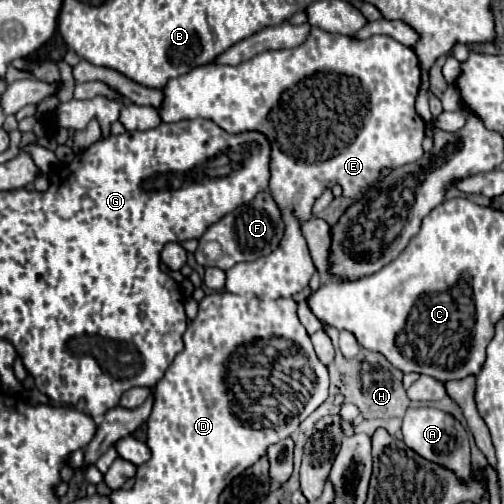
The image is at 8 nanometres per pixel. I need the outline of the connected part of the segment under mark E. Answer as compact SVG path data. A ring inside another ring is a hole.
M313 27L301 47L265 51L235 67L209 63L181 77L169 79L163 91L165 99L159 109L165 123L201 117L217 123L227 133L237 135L245 131L259 131L271 141L269 191L283 213L283 221L287 225L285 237L281 239L279 249L271 255L233 265L227 271L225 283L229 293L257 299L279 299L293 297L305 289L315 273L315 265L301 233L301 225L311 217L311 207L323 191L333 185L341 185L345 197L357 197L361 191L375 185L381 169L403 167L423 157L423 147L419 143L421 119L415 111L419 73L421 69L415 51L389 35L373 35L369 39L355 41L347 35L335 35Z

